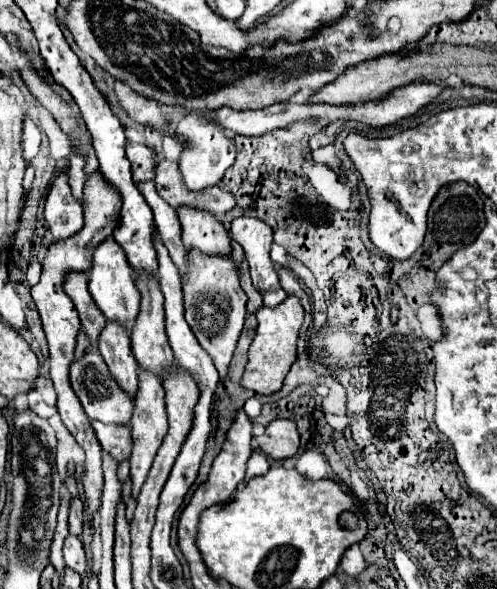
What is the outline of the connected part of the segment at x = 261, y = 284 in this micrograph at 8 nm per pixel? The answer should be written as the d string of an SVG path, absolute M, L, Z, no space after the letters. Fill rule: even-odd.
M239 216L231 224L231 238L241 244L249 262L253 286L261 292L265 306L273 308L287 298L287 292L279 286L277 272L269 258L273 244L273 230L251 216Z

